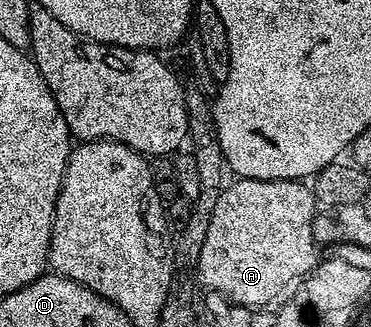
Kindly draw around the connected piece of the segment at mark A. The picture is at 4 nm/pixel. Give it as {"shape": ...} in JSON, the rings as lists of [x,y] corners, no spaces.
{"shape":[[[237,179],[234,182],[234,185],[226,184],[221,190],[203,241],[195,277],[200,284],[202,281],[206,285],[204,288],[208,292],[217,292],[235,305],[256,307],[275,300],[284,285],[292,286],[300,282],[318,266],[319,246],[313,238],[313,221],[317,218],[318,202],[314,190],[301,181]]]}

